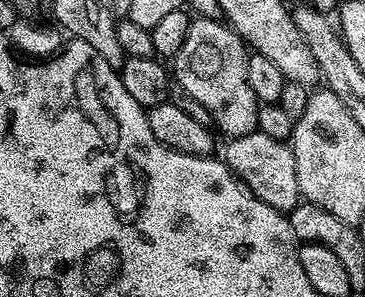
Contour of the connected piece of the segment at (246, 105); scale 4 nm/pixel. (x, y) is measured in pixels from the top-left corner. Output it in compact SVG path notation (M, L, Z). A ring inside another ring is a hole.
M209 16L191 19L184 44L172 58L172 76L185 95L204 106L209 119L214 119L213 127L219 133L222 131L223 137L243 136L257 129L260 105L256 94L252 94L252 86L248 86L248 49L221 19Z

